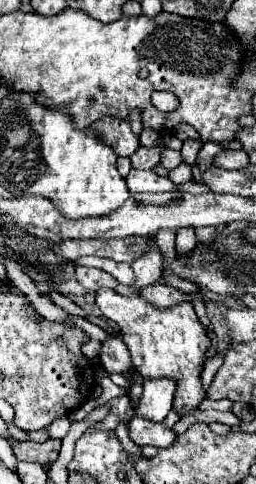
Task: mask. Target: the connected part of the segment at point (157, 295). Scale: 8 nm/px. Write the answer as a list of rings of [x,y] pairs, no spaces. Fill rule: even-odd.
[[[163,284],[143,288],[141,296],[145,296],[147,300],[153,300],[153,304],[157,304],[159,308],[163,308],[163,306],[167,308],[169,304],[179,304],[181,300],[189,300],[187,294],[183,294],[171,286],[163,286]]]

